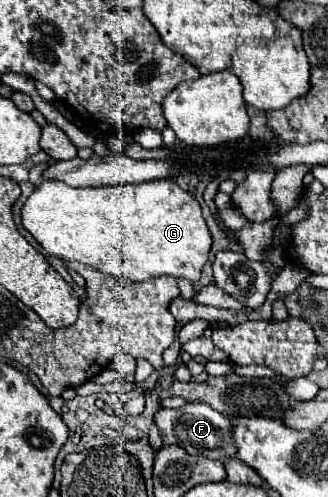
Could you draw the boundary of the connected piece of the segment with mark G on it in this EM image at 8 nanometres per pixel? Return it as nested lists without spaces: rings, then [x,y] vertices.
[[[45,179],[25,201],[21,219],[23,227],[43,245],[49,255],[91,265],[103,273],[123,279],[153,279],[161,275],[173,275],[195,283],[201,277],[201,269],[207,263],[211,249],[211,235],[201,217],[199,203],[191,193],[183,191],[171,179],[107,187],[71,187],[59,179]]]

